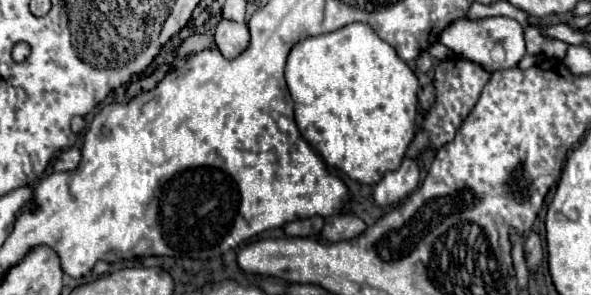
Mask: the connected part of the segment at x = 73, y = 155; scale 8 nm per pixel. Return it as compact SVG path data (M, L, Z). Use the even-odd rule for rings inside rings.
M71 147L71 149L65 149L53 163L53 169L55 171L73 171L81 161L81 151L77 147Z

